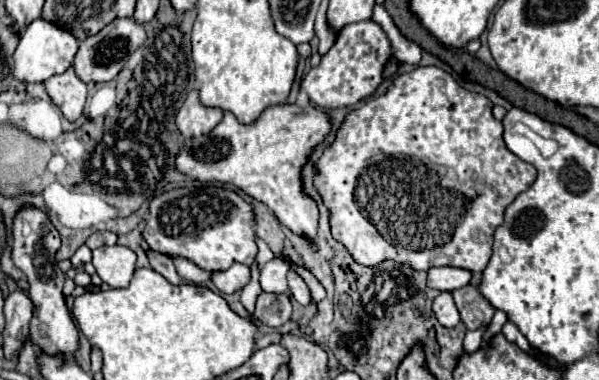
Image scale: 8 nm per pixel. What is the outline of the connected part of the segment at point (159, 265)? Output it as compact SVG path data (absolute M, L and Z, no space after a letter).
M148 250L146 256L148 256L148 260L150 260L150 266L152 266L156 272L160 272L164 278L168 278L168 282L172 282L172 284L182 284L182 278L178 276L178 272L176 272L174 262L172 262L170 256L158 254L156 250Z

